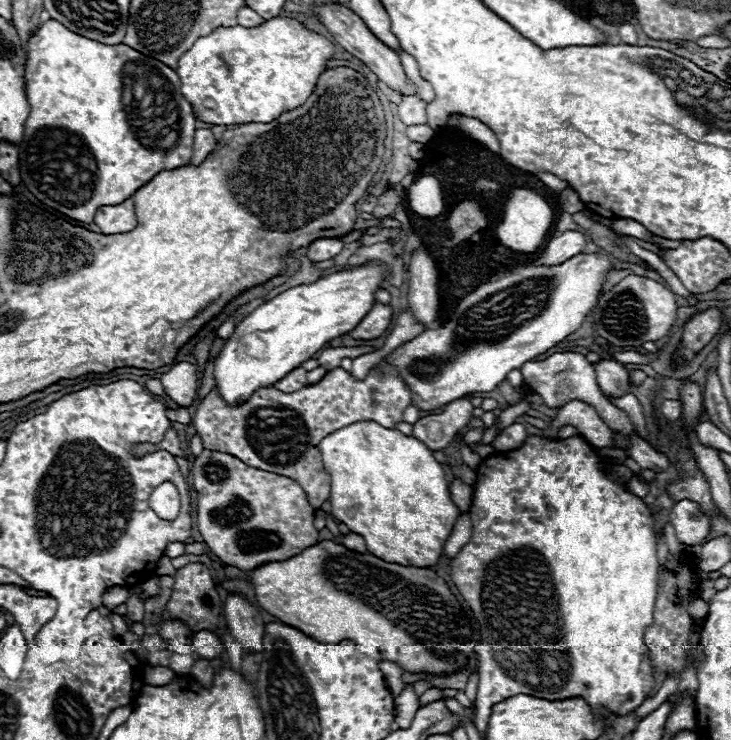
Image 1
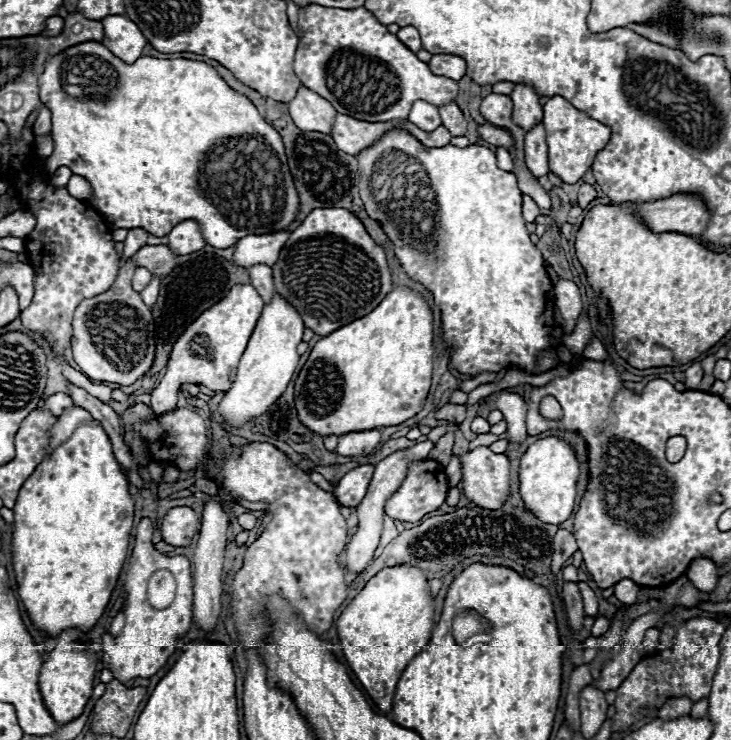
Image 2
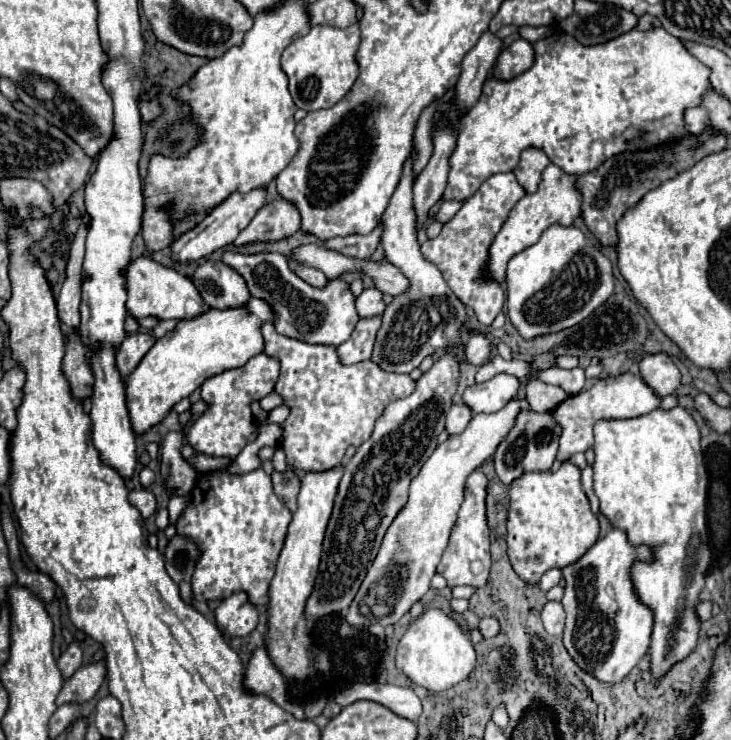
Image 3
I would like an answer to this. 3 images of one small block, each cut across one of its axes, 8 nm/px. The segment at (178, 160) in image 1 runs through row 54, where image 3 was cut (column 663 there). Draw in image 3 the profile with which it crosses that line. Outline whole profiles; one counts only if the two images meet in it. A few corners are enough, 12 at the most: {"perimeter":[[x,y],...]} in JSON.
{"perimeter":[[664,28],[534,42],[456,120],[446,200],[540,148],[572,176],[676,142],[710,68]]}

